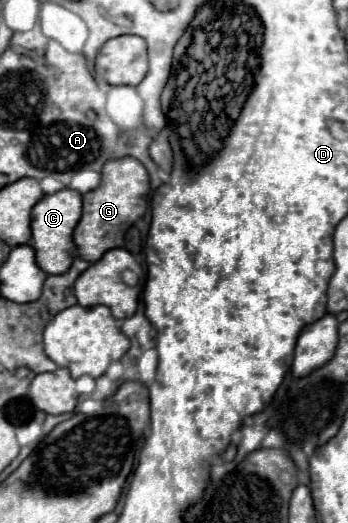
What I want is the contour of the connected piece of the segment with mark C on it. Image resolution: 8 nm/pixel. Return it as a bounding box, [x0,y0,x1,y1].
[31,189,81,275]

